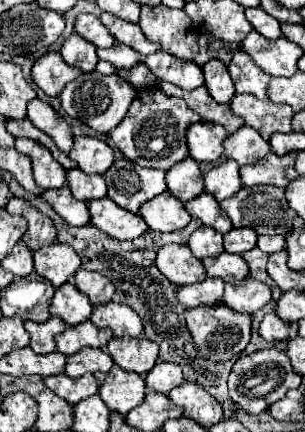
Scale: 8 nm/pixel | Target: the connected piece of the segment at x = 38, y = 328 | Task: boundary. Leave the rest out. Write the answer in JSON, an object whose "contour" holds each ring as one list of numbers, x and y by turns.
{"contour":[[54,315,44,323,24,321,24,327,30,333,30,349,32,351,36,351,36,353,52,353,52,351,56,351,54,337,66,329,66,323,62,323,62,319,58,319]]}

